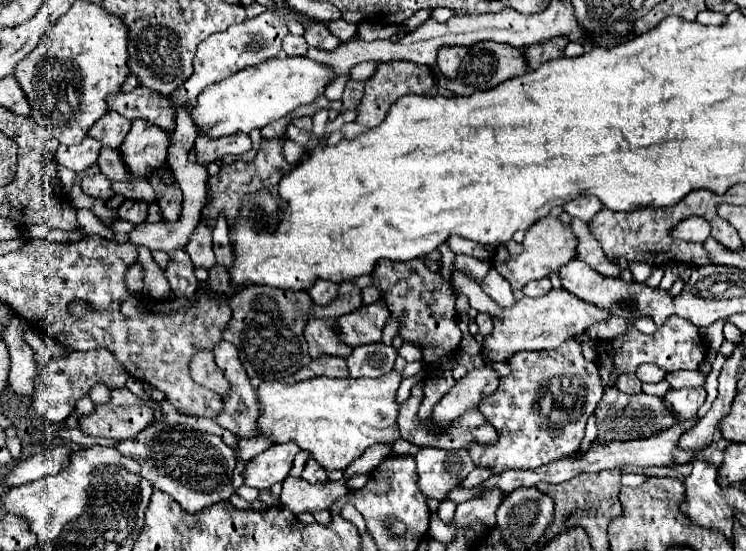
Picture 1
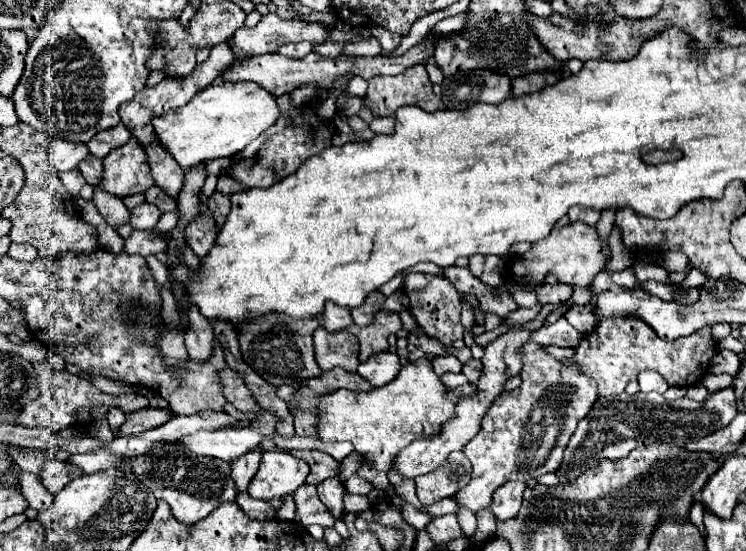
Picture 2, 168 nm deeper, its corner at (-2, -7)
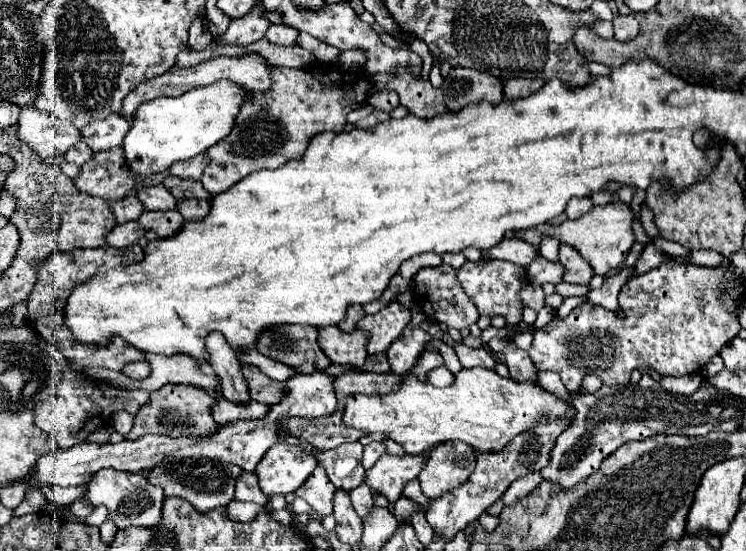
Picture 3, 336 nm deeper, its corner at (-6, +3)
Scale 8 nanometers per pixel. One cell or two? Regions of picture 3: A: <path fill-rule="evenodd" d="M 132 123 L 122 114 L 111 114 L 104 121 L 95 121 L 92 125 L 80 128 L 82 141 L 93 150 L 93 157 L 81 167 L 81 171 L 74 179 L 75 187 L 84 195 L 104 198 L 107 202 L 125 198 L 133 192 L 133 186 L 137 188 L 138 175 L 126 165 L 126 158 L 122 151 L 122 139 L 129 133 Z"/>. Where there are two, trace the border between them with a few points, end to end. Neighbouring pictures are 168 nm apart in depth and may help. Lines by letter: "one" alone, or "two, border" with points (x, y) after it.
A: two, border (121, 146), (107, 149), (93, 153)

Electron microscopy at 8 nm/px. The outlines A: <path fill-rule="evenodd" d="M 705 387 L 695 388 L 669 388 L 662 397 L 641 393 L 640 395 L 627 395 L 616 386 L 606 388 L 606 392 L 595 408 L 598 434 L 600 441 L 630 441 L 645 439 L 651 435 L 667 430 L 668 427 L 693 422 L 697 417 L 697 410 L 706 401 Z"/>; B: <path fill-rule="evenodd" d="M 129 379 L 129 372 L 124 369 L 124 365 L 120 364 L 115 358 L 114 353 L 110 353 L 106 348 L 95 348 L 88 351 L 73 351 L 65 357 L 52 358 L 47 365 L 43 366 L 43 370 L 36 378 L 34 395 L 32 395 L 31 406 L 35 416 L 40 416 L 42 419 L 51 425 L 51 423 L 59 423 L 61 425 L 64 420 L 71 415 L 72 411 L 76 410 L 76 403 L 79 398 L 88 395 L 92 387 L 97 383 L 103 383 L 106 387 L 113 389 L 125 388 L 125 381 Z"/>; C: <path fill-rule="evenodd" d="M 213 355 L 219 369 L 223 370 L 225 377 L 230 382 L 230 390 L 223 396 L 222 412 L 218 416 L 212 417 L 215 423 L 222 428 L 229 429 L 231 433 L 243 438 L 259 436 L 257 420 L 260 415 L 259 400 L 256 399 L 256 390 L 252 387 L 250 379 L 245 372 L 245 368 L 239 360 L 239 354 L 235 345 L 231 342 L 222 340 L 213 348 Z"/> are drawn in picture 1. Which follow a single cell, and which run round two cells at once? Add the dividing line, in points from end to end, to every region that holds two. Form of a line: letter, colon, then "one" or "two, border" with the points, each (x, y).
A: two, border (660, 397), (660, 400), (671, 414), (674, 425)
B: one
C: one

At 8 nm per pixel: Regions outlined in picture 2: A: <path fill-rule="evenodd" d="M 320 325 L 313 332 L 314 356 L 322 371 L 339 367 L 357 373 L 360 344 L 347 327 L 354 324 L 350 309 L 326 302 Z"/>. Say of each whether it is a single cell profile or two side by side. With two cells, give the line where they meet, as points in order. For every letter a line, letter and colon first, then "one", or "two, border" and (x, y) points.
A: two, border (320, 325), (330, 332), (338, 332), (345, 329)

